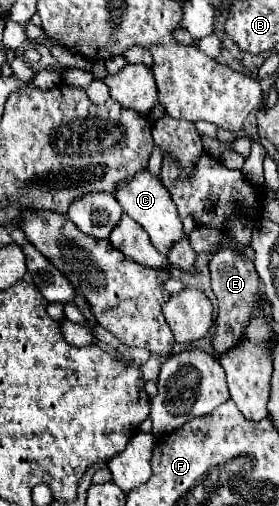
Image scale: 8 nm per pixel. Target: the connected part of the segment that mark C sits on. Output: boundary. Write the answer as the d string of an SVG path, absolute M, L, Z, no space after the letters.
M143 170L139 174L133 176L133 180L125 182L123 186L119 184L117 192L115 192L115 198L117 202L121 204L123 212L127 216L131 216L137 224L141 224L145 228L145 232L149 234L153 246L159 250L159 254L163 256L169 256L169 250L173 244L177 244L179 240L187 238L187 234L183 232L183 222L179 218L179 212L177 212L177 206L175 202L171 200L171 194L169 190L161 184L161 180L157 176L153 176L151 172Z

